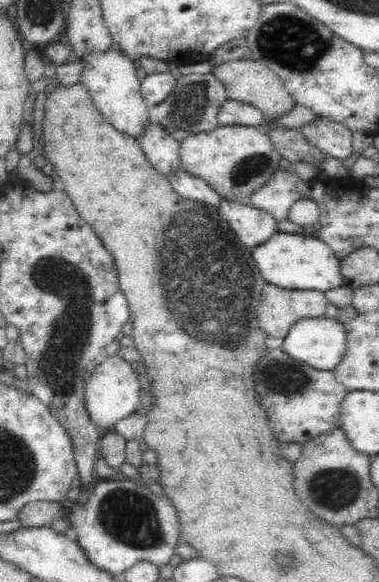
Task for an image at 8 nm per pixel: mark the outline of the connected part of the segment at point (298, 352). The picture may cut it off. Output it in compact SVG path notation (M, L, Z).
M317 316L298 319L283 338L282 350L291 359L321 371L332 371L343 359L346 350L345 328L335 318Z

